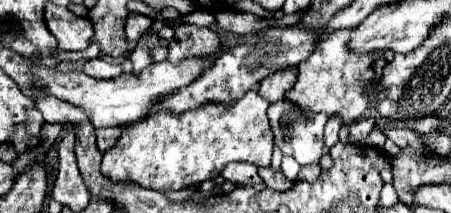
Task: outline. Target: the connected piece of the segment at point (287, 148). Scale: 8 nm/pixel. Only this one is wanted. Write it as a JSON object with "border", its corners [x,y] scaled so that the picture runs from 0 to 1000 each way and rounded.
{"border":[[[623,465],[592,512],[610,681],[627,728],[645,728],[663,775],[703,765],[716,728],[716,596],[725,540],[676,540],[650,484]]]}

